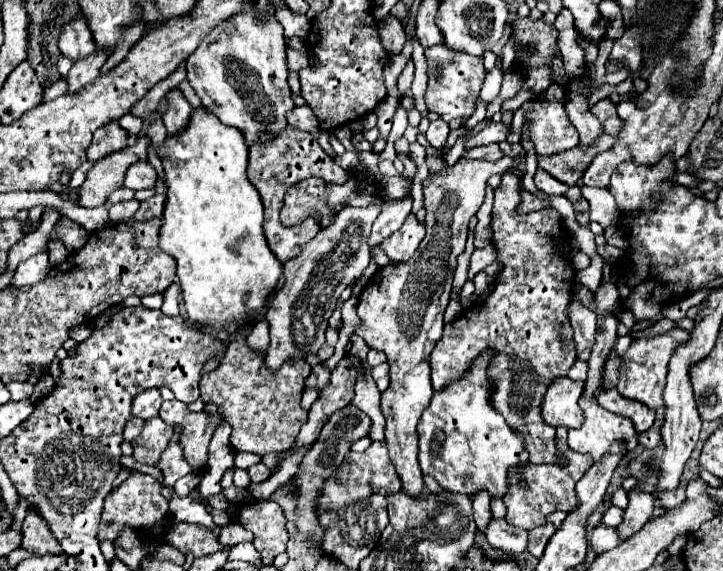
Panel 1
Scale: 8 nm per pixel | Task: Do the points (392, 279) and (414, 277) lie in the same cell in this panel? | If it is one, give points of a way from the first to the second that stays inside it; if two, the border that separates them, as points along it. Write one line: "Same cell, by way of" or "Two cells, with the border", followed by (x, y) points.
Same cell, by way of (400, 280), (406, 268)

